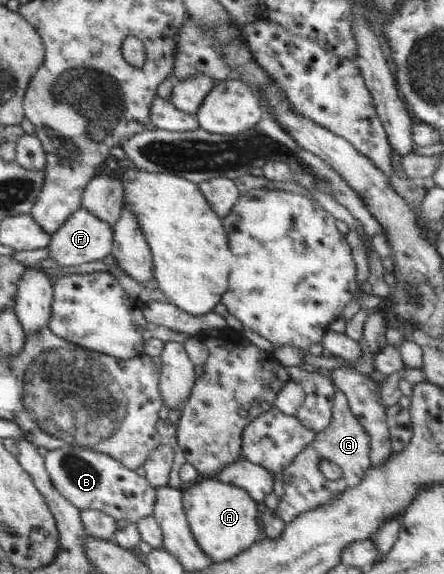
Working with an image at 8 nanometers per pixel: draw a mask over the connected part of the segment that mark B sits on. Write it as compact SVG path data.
M59 447L48 449L45 465L54 487L81 510L101 510L130 523L155 514L157 490L153 484L109 454L86 447Z

